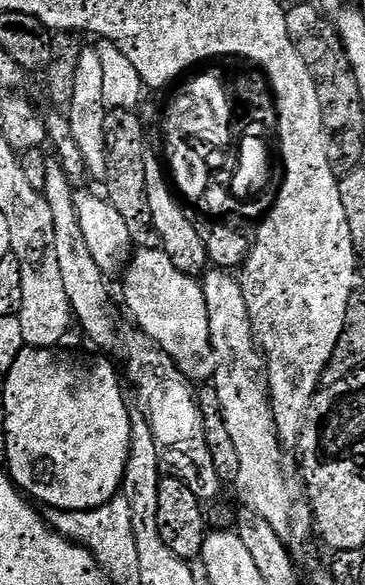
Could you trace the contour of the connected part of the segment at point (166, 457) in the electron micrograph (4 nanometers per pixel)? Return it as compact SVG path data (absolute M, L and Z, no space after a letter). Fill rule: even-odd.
M140 329L132 330L121 339L121 359L125 362L123 375L129 378L137 394L137 403L141 406L138 407L139 413L151 429L151 437L155 437L155 453L159 453L161 474L183 481L183 485L187 485L197 499L216 500L223 484L219 473L215 473L215 464L211 462L211 449L207 449L194 384L186 379L166 351L151 342Z

